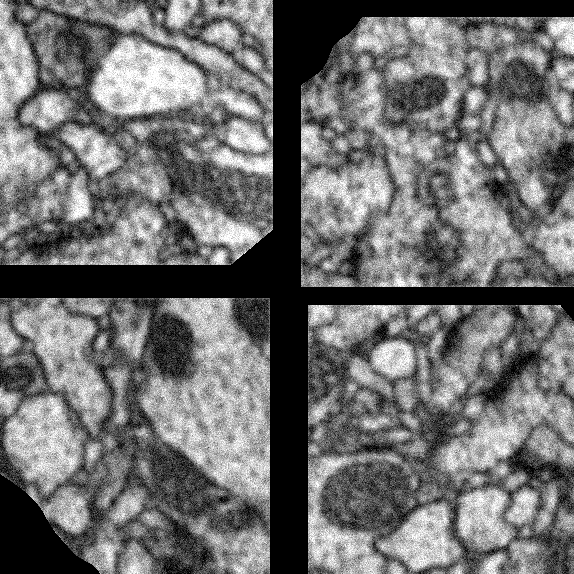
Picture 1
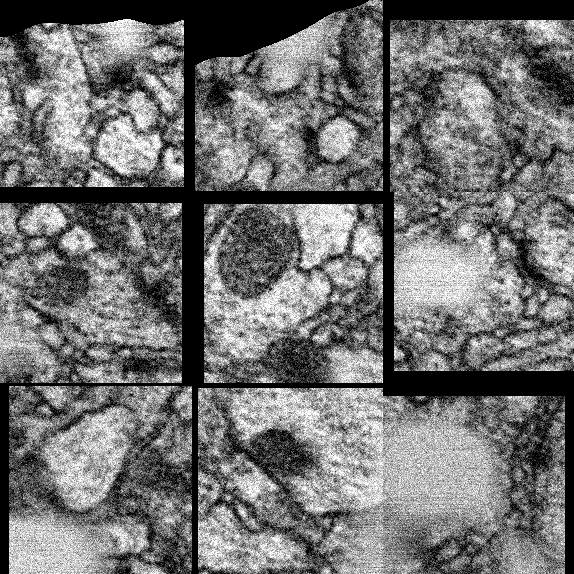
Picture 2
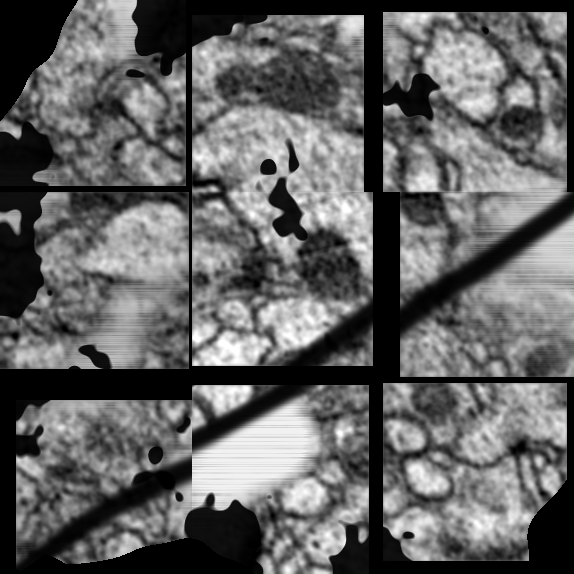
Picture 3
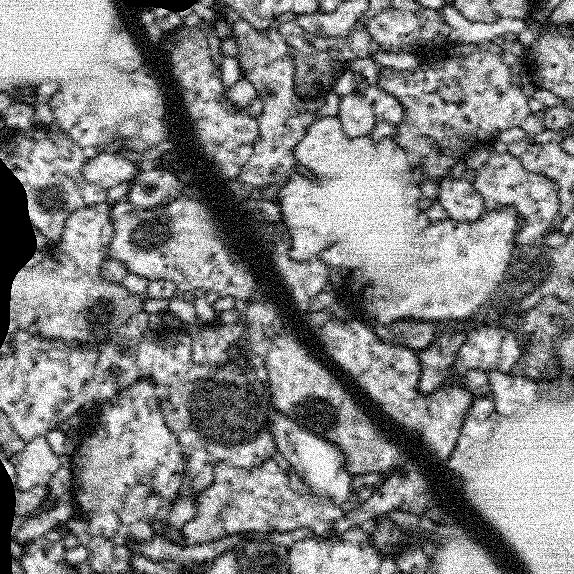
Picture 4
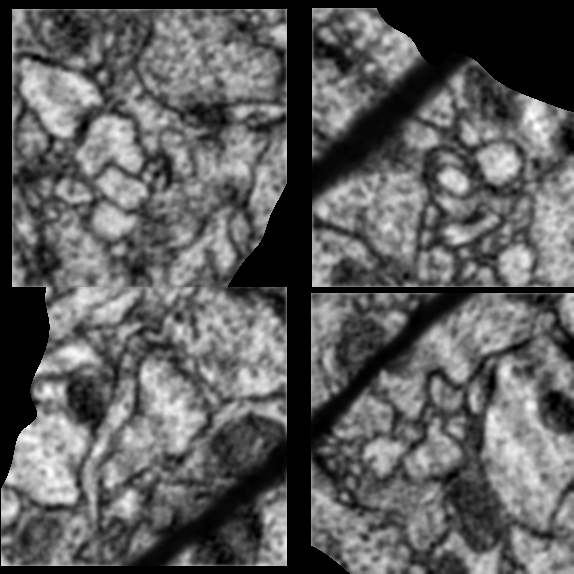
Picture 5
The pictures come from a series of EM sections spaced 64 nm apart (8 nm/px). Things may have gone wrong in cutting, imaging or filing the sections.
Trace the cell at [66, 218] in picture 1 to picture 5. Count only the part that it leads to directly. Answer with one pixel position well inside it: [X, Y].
[380, 453]

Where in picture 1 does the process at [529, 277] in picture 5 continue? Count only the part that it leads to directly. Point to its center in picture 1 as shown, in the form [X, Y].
[393, 359]

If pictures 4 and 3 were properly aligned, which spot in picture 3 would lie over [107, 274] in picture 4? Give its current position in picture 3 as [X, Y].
[487, 387]

